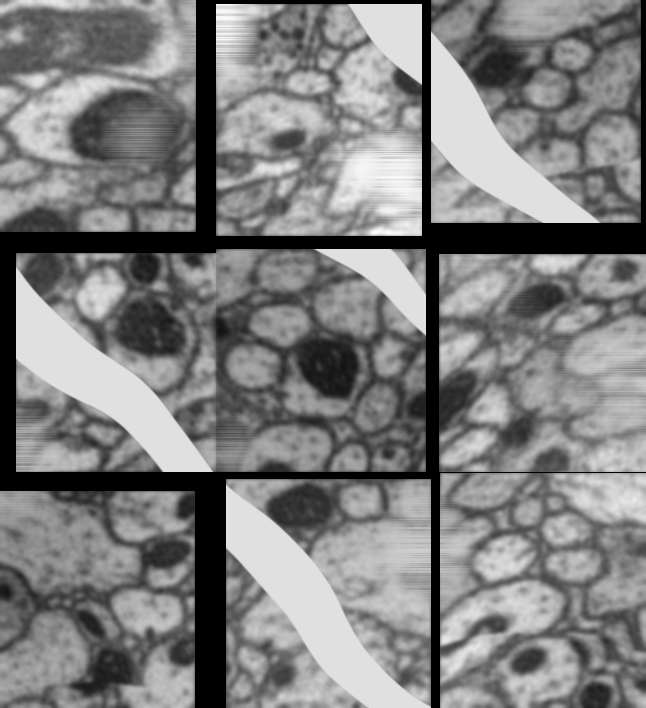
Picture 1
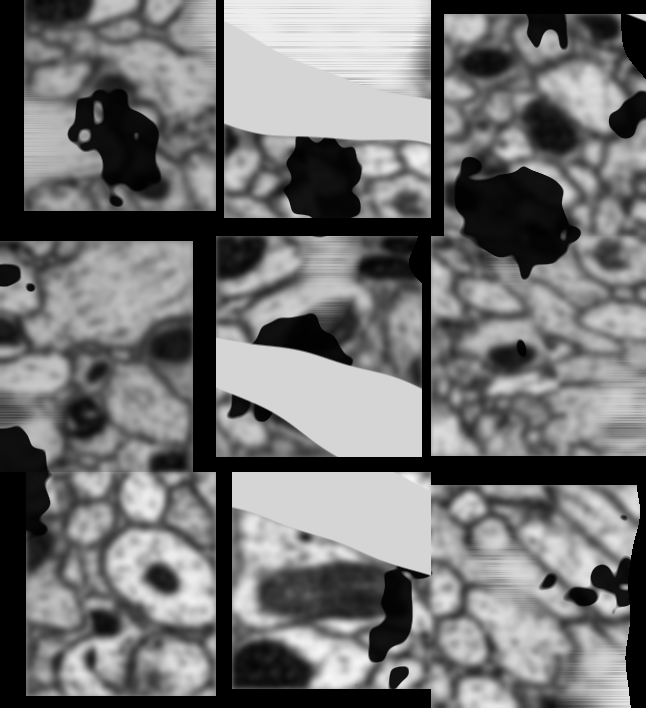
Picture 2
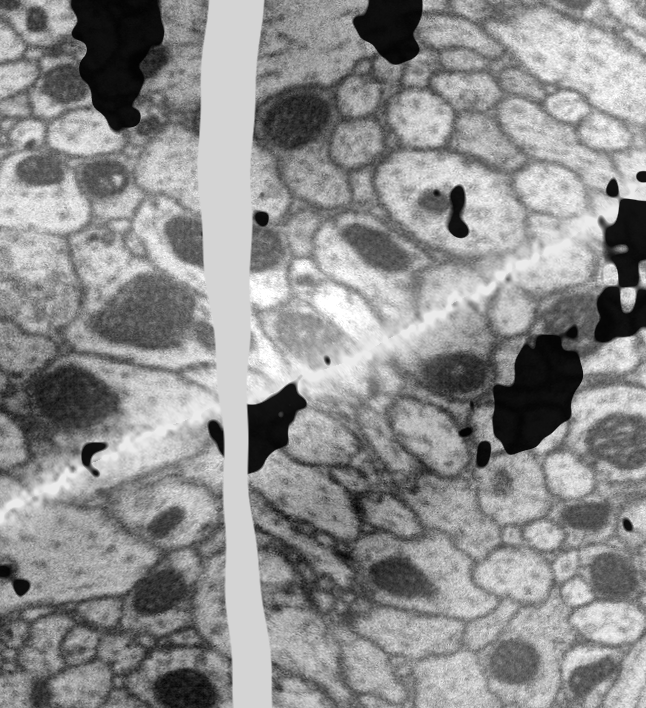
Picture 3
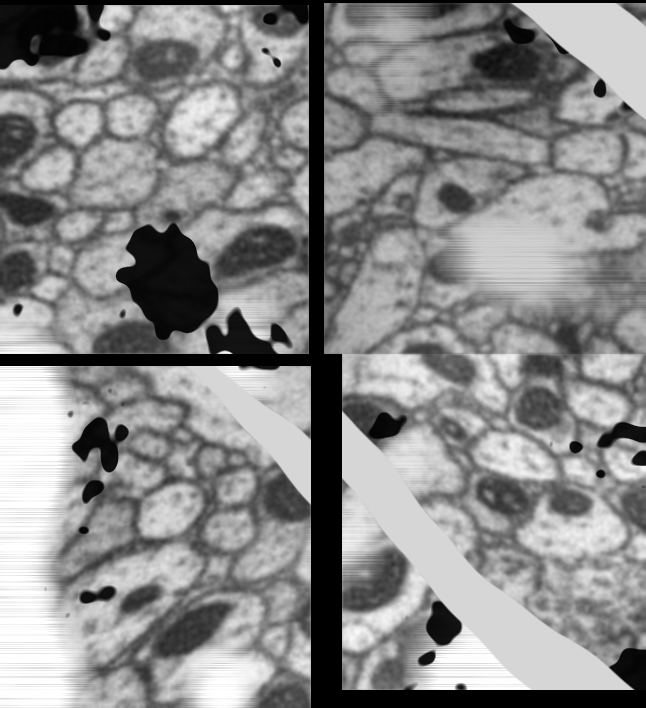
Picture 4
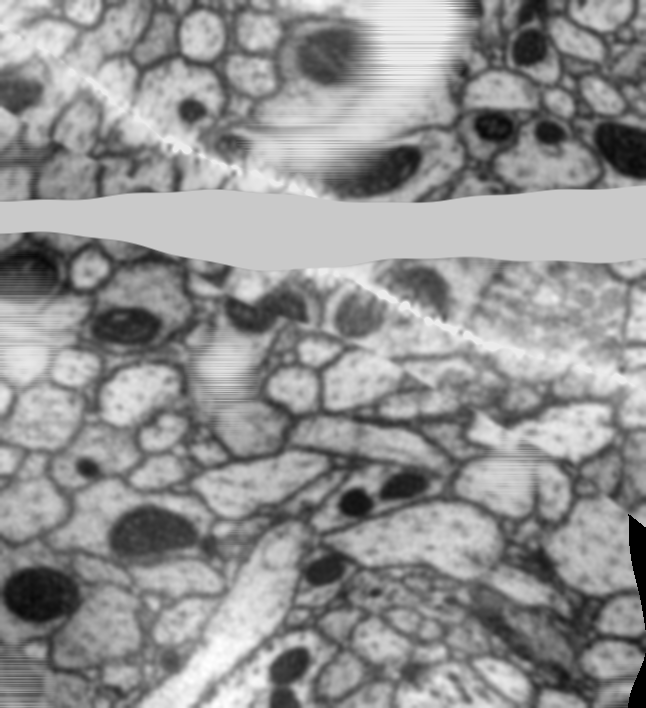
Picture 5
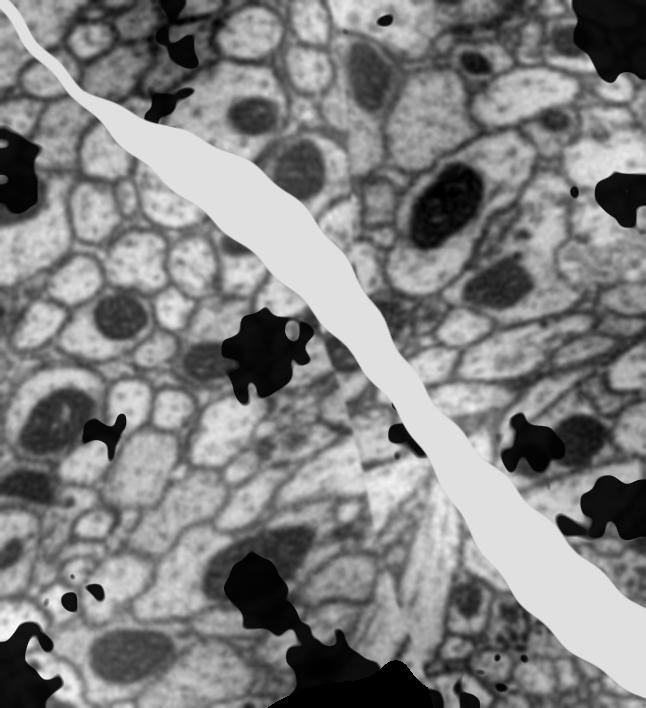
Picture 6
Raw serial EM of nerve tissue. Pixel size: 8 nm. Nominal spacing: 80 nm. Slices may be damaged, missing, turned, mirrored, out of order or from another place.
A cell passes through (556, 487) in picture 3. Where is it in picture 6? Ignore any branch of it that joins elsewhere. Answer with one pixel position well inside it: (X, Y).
(89, 463)

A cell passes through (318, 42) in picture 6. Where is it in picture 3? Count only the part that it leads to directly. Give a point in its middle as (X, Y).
(358, 96)

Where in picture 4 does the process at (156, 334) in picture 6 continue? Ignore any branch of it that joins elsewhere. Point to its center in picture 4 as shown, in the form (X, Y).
(102, 61)

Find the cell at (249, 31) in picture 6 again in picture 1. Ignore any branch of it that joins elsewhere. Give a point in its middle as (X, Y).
(503, 558)

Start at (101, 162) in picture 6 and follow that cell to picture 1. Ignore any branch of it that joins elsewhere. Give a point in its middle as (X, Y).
(611, 144)

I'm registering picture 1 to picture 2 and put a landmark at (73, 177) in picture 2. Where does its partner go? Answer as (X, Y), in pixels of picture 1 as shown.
(291, 649)

